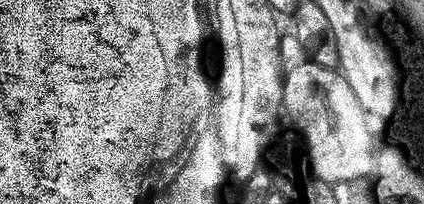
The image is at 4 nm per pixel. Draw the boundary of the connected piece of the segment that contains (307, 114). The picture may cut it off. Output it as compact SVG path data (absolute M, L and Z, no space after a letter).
M294 33L281 34L280 74L284 77L282 107L286 115L296 122L295 130L302 133L302 143L306 148L306 163L311 174L317 179L325 179L330 184L347 183L350 179L371 176L375 172L382 150L379 131L381 128L374 122L366 105L358 101L354 89L350 89L350 81L346 81L346 77L341 75L339 70L318 65L318 61L314 61L310 53L306 53L302 45L298 45L298 37Z

